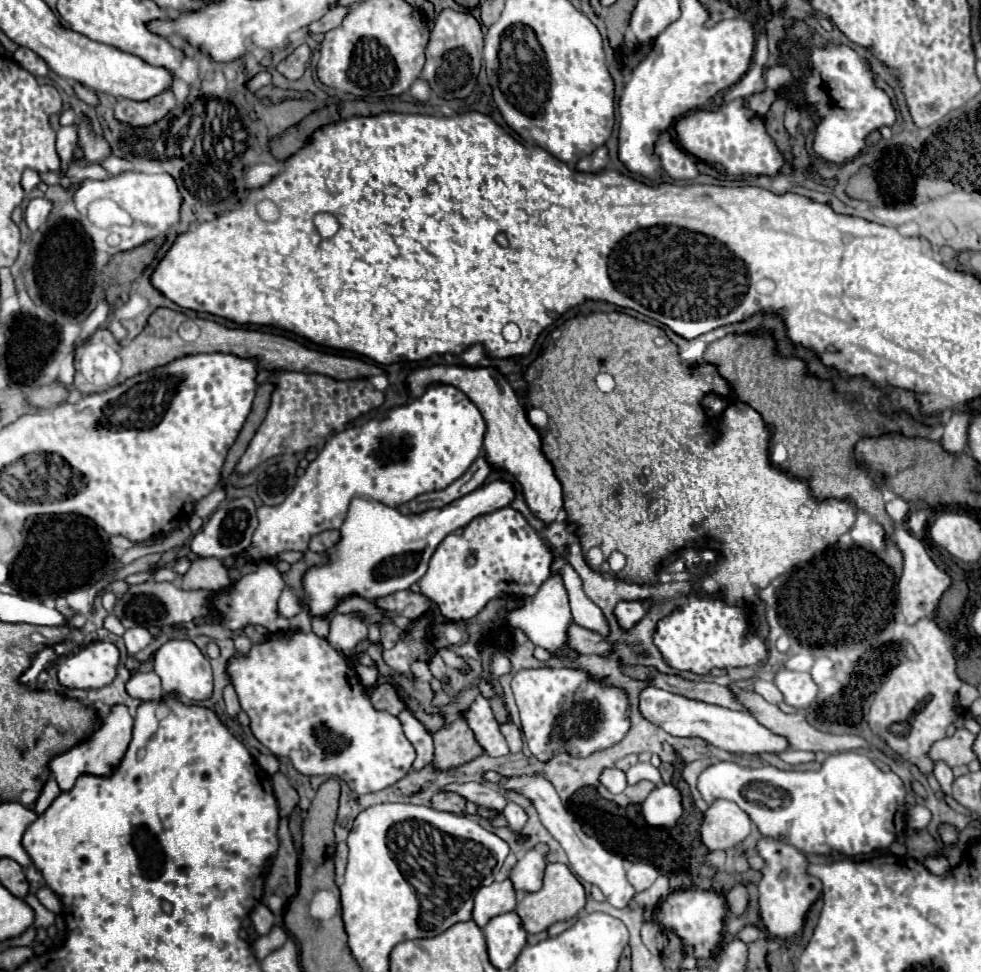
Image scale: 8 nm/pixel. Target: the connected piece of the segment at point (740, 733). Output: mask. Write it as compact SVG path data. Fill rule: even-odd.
M645 686L639 694L639 712L645 720L661 726L665 732L677 738L701 738L707 744L741 754L761 754L761 752L785 752L787 740L783 736L771 734L755 718L745 712L729 710L717 704L707 704L701 700L689 700L681 694L673 694L655 686Z

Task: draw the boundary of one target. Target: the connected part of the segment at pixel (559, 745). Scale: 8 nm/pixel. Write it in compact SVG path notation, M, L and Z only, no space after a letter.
M573 668L521 670L515 674L511 688L521 712L523 734L527 738L529 750L541 762L551 760L557 752L569 752L573 756L589 756L597 750L617 744L619 740L623 740L623 736L629 730L629 710L627 710L625 694L617 688L609 688L587 678L587 674L583 674L581 670L573 670Z

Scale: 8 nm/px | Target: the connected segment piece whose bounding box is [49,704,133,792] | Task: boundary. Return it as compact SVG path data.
M115 704L109 708L109 712L103 712L99 708L95 708L95 716L99 718L101 726L91 734L91 738L87 736L87 740L81 740L79 744L75 744L75 748L69 748L67 752L55 756L49 760L49 770L55 776L59 788L63 792L71 790L77 776L83 772L95 774L95 776L109 776L113 766L117 766L131 742L131 732L133 732L133 716L129 712L127 706L123 704Z

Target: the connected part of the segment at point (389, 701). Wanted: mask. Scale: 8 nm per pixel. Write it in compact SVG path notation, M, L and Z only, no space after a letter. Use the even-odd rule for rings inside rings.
M381 684L381 686L369 696L369 700L371 700L373 708L391 712L391 714L395 714L395 716L397 716L401 710L405 710L405 704L403 704L401 698L397 696L393 684Z

